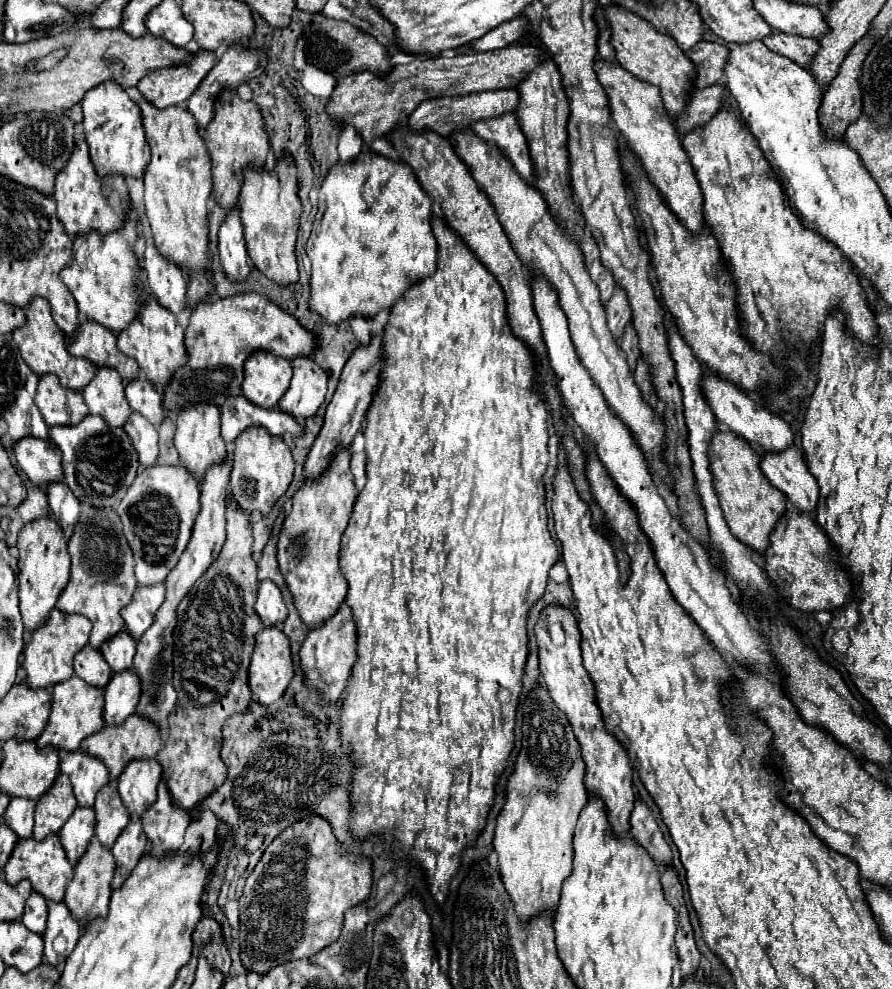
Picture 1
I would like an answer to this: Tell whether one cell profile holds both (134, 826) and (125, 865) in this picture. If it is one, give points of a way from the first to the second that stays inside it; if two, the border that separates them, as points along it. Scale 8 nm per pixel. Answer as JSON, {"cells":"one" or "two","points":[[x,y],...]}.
{"cells":"one","points":[[131,863]]}

